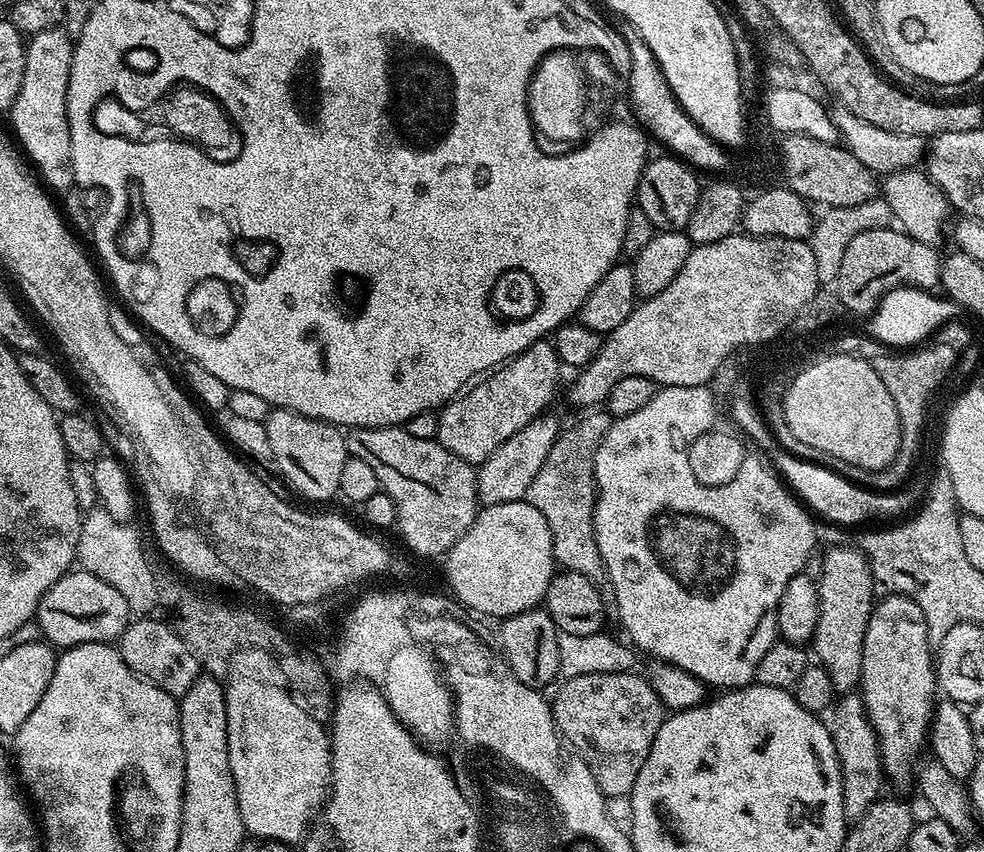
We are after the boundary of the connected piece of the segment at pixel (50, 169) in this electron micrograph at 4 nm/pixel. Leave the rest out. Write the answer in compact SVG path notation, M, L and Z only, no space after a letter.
M63 27L34 34L27 41L24 50L26 66L22 74L22 90L18 90L18 98L10 109L11 131L14 136L16 131L15 139L23 155L30 161L35 175L53 193L61 194L67 193L76 184L68 125L68 83L73 47L73 37Z

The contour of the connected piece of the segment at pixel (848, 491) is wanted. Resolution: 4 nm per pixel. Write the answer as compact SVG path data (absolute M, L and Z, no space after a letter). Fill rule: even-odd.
M776 446L776 449L773 450L772 460L775 471L787 481L791 491L817 517L825 516L826 519L833 520L836 524L860 524L863 520L874 519L875 516L897 515L896 517L899 517L909 511L907 508L912 503L914 503L913 505L917 503L916 496L912 492L904 492L905 490L874 492L862 488L859 483L853 482L847 476L839 476L830 470L822 470L818 466L810 466L810 462L802 462L798 458L794 458L780 446ZM899 512L904 513L899 514Z

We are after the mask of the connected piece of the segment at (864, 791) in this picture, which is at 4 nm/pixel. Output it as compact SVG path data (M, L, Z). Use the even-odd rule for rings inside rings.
M853 690L837 695L830 709L830 731L834 750L837 754L837 762L840 764L842 806L844 807L844 818L849 822L854 822L870 810L870 806L881 795L880 782L885 779L884 768L880 765L880 744L876 740L876 731L870 726L868 715L864 709L864 699L860 697L859 691Z

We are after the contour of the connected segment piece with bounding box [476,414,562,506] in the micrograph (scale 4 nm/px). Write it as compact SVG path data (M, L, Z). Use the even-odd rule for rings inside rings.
M541 414L531 420L518 434L506 438L490 458L486 458L476 468L476 499L481 505L501 504L524 499L526 490L530 490L530 482L534 482L538 470L542 470L542 462L546 462L546 454L560 437L562 424L549 414Z

